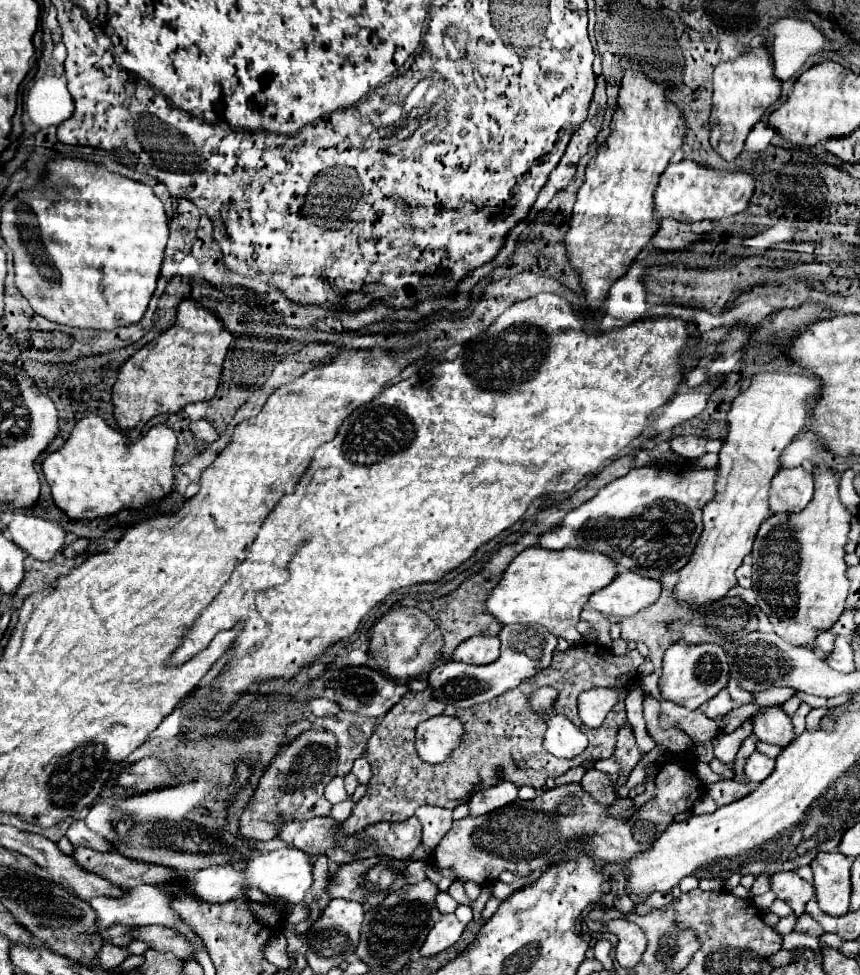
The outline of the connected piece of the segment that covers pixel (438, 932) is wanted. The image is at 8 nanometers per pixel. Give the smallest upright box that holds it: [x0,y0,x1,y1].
[419,914,465,956]

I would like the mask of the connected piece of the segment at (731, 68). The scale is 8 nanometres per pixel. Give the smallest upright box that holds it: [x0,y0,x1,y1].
[709,46,781,160]

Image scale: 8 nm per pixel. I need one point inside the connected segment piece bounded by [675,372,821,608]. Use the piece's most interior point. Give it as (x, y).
(763, 419)

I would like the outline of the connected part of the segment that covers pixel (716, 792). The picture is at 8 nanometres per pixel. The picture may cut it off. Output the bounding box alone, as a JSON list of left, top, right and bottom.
[707,780,751,806]

